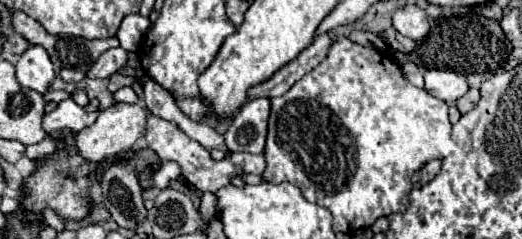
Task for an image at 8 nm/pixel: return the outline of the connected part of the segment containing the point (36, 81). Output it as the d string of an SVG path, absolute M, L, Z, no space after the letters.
M31 44L17 62L17 80L21 86L31 88L39 94L45 94L47 88L53 84L55 80L55 70L53 70L53 62L47 54L47 50L43 46Z

